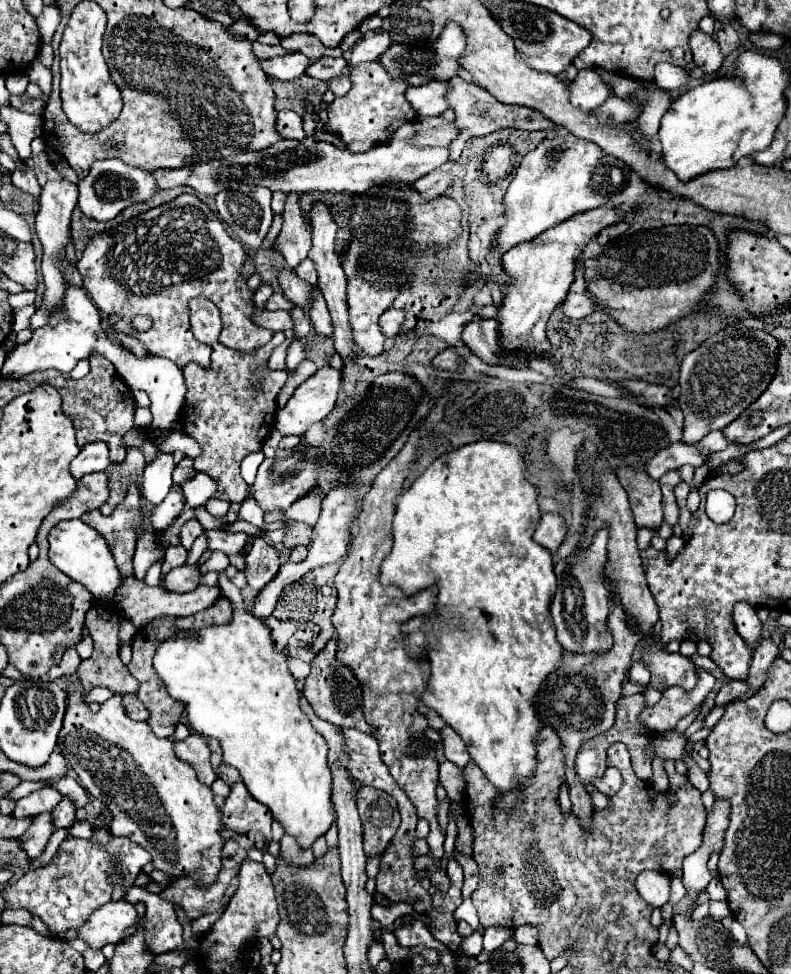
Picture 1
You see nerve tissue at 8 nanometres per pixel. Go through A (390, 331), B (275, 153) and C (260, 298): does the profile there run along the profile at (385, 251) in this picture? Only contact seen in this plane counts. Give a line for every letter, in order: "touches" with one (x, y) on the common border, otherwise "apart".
A: touches (379, 323)
B: touches (381, 183)
C: apart

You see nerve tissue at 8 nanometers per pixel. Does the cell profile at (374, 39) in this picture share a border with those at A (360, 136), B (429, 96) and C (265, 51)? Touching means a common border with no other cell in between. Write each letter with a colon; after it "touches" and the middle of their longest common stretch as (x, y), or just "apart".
A: touches (364, 62)
B: apart
C: apart

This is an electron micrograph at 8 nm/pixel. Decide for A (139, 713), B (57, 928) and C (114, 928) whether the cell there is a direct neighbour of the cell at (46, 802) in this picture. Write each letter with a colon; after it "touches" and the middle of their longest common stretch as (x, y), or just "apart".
A: apart
B: apart
C: apart

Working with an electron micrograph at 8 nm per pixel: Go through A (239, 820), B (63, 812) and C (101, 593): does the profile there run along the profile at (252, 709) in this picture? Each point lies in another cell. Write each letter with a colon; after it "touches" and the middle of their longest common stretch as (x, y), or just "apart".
A: touches (258, 800)
B: apart
C: apart

